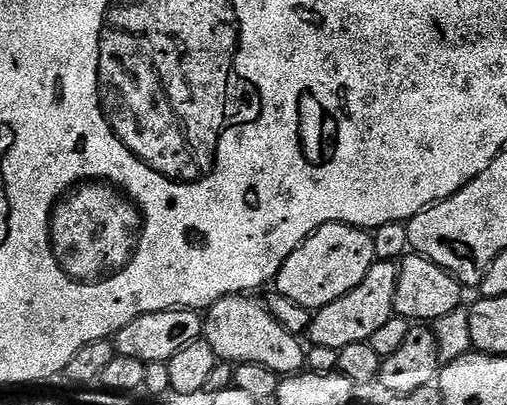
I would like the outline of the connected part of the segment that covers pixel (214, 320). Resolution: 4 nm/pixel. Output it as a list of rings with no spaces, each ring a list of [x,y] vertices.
[[[251,293],[226,295],[206,308],[203,321],[202,338],[213,349],[216,360],[226,361],[232,365],[256,363],[265,365],[265,369],[274,371],[280,377],[290,377],[302,372],[303,347],[300,336],[289,333],[285,325],[273,317],[262,298]]]

